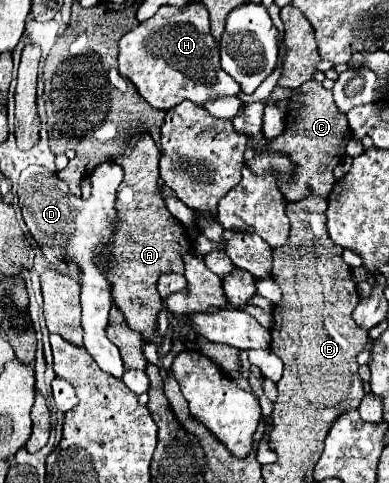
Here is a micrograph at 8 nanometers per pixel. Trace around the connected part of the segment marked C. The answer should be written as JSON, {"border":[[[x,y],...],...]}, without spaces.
{"border":[[[312,79],[312,81],[306,81],[306,85],[298,87],[296,91],[298,93],[294,93],[290,99],[294,99],[300,107],[288,111],[284,133],[268,141],[268,145],[274,151],[290,155],[290,159],[296,165],[296,179],[294,183],[288,185],[288,193],[284,193],[288,201],[300,201],[312,195],[328,197],[330,189],[336,183],[336,177],[332,171],[346,155],[346,143],[350,141],[350,127],[334,103],[332,91],[324,89],[322,83]]]}

